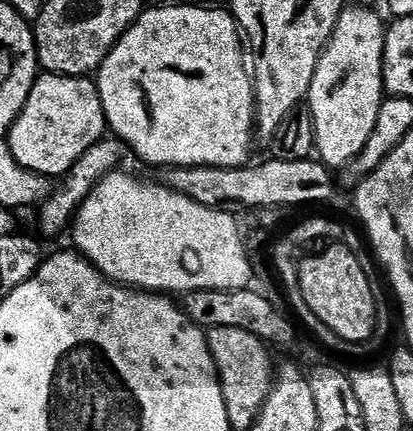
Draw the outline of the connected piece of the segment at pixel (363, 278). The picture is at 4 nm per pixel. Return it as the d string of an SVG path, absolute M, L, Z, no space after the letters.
M332 244L317 256L305 255L300 265L302 298L306 298L308 311L318 314L338 338L360 346L376 332L376 296L372 293L372 280L360 265L357 253L343 244Z

